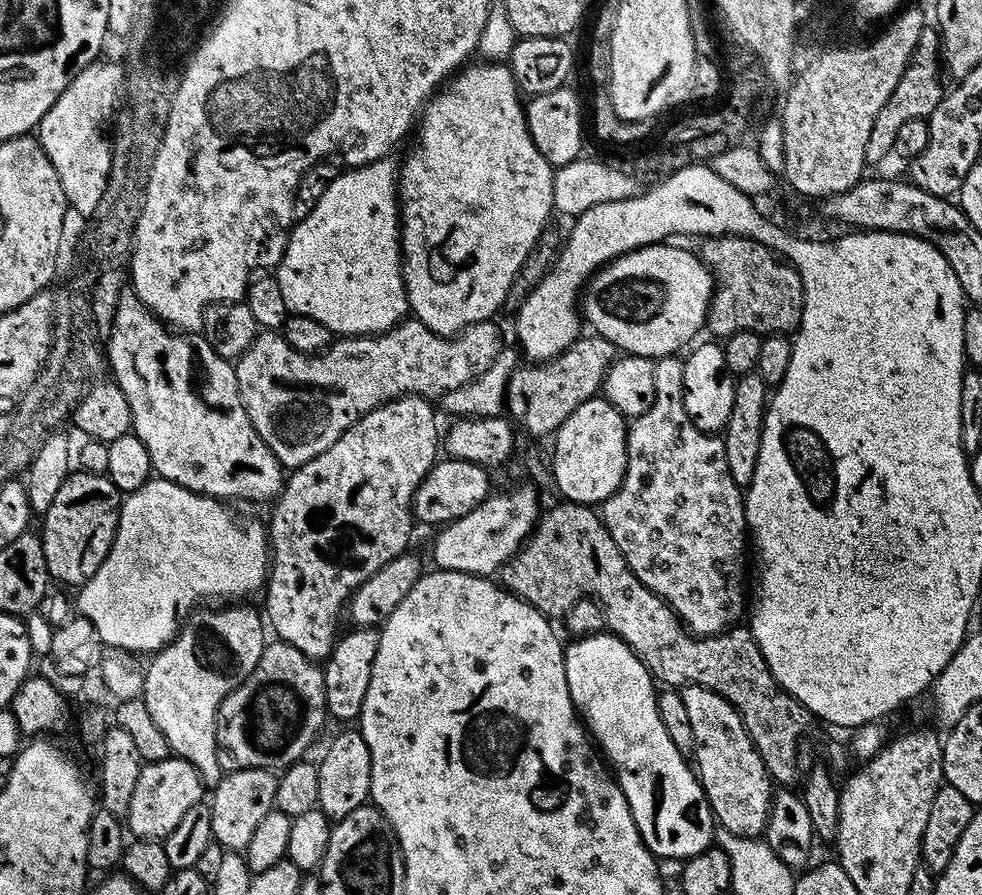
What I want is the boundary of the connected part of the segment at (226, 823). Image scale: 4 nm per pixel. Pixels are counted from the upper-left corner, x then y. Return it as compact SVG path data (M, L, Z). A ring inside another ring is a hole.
M247 768L221 775L211 789L212 800L210 799L212 838L217 845L221 844L221 849L242 850L248 845L258 822L262 822L262 818L273 811L277 779L277 773L267 768Z

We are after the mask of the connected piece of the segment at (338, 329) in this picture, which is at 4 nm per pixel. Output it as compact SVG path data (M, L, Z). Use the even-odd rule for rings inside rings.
M385 158L375 160L369 164L362 164L353 167L351 170L341 171L340 177L318 198L314 210L306 214L306 218L296 220L294 227L288 234L288 245L284 251L274 275L278 282L278 287L282 289L282 298L286 298L286 306L289 313L314 318L322 326L326 326L337 337L346 336L374 336L377 332L388 332L395 324L400 323L409 315L408 295L404 289L404 274L402 271L402 253L400 251L400 205L398 203L398 168L395 163L391 164L391 159Z

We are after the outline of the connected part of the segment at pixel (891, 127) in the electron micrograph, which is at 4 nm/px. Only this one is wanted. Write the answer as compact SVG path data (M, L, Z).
M926 26L919 35L902 78L898 78L898 86L894 86L894 94L886 98L886 106L882 106L882 110L878 110L878 118L874 118L870 142L866 142L865 165L880 164L888 155L891 157L894 152L894 138L898 138L900 127L905 122L927 120L930 114L934 114L934 106L942 102L946 84L940 81L940 72L942 76L940 45L939 31L935 27Z

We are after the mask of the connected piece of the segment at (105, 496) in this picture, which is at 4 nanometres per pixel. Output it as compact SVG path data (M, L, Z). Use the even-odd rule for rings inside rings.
M73 471L58 486L58 494L54 494L54 502L42 513L44 529L39 529L38 535L42 542L42 550L46 554L48 575L53 581L60 584L85 584L102 566L106 554L110 554L110 546L114 542L114 534L118 530L120 521L120 505L122 493L114 486L114 482L103 472Z

